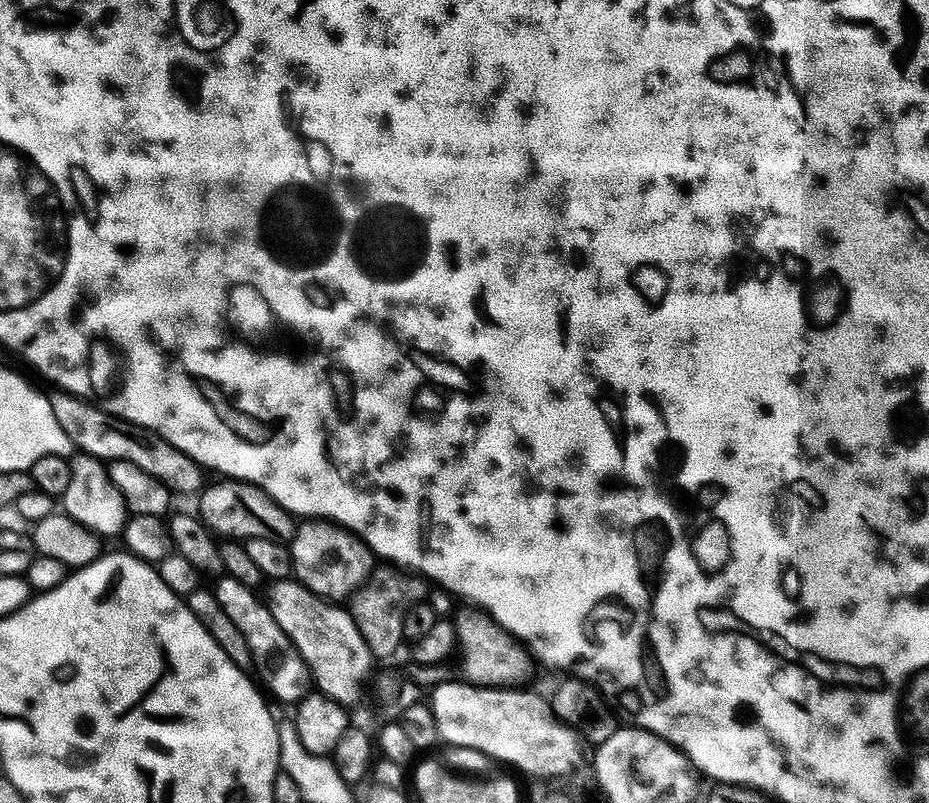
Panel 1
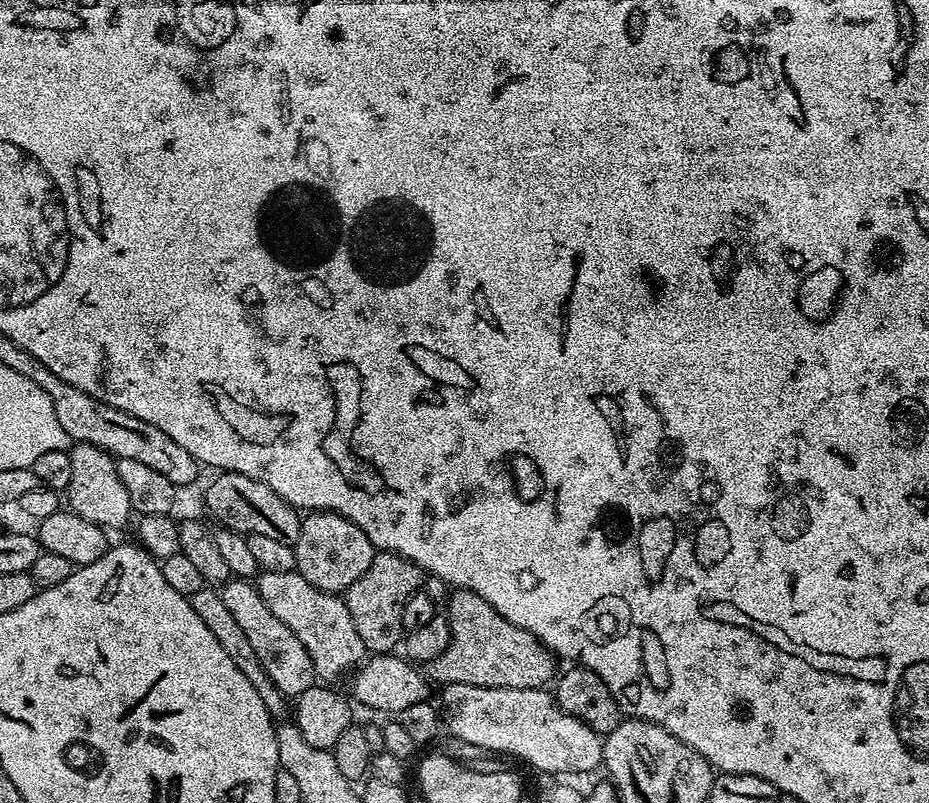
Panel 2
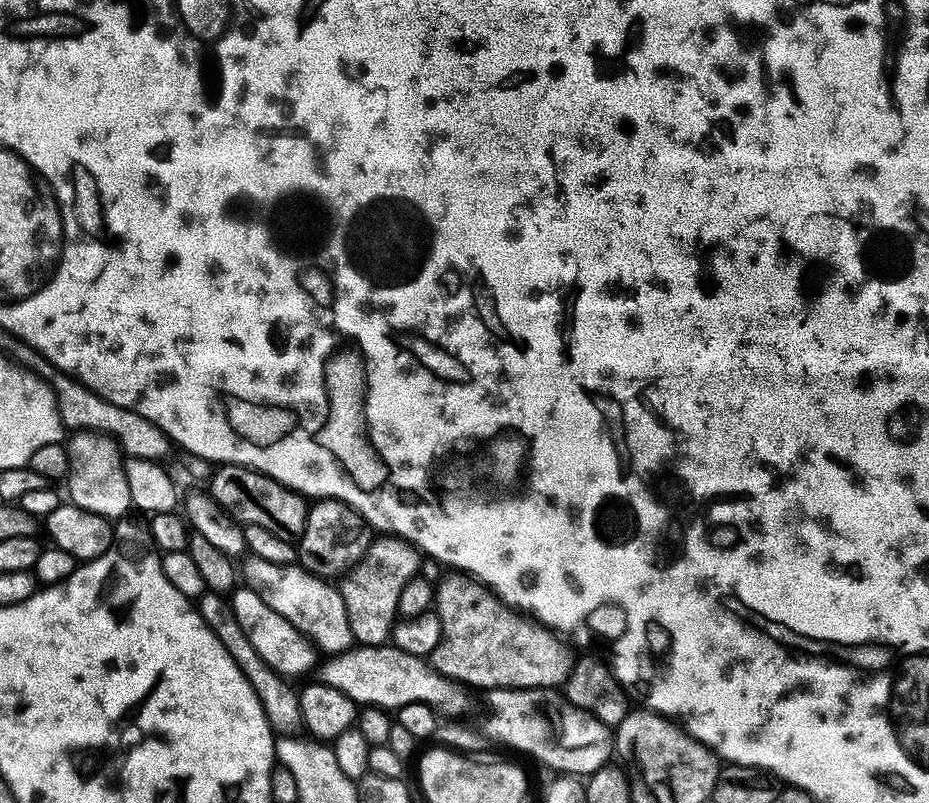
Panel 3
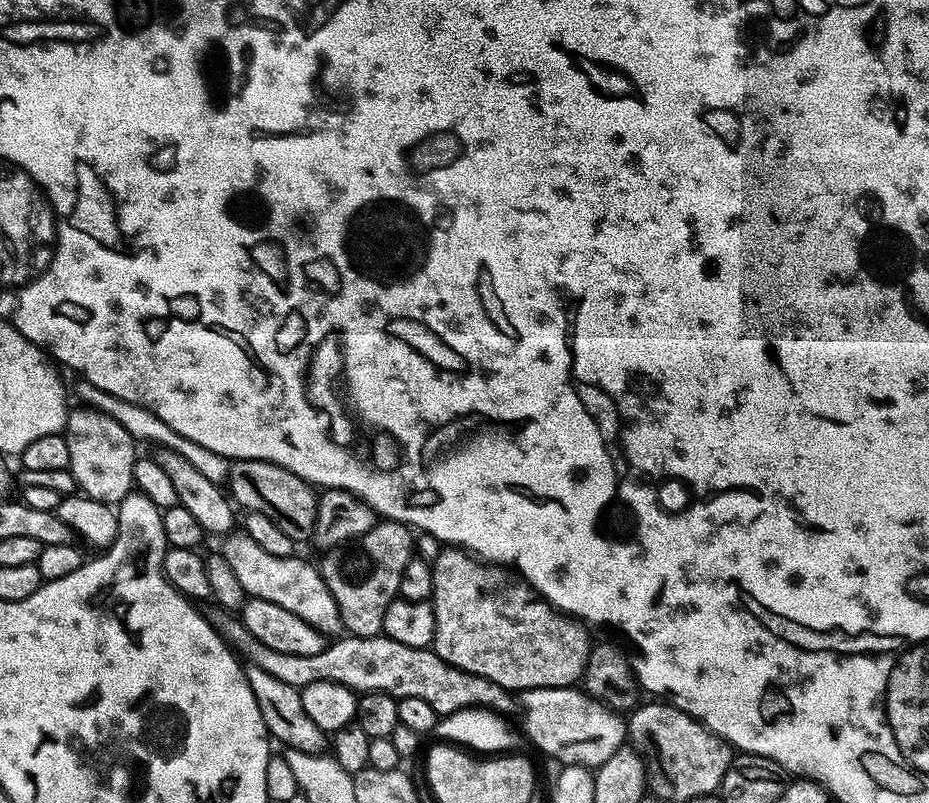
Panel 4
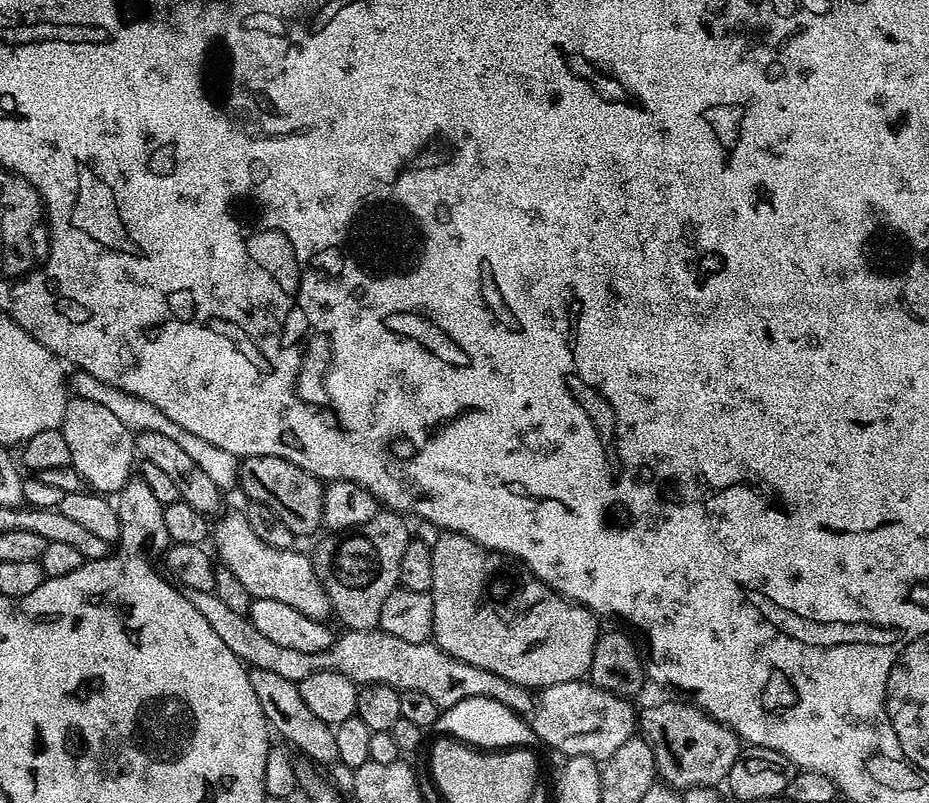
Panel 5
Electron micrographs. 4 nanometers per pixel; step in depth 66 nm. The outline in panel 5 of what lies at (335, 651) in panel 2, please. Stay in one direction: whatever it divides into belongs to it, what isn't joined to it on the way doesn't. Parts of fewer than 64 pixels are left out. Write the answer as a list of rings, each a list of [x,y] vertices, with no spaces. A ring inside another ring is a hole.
[[[243,511],[226,512],[214,524],[215,555],[218,560],[220,555],[219,563],[234,570],[235,576],[242,581],[242,586],[246,586],[246,590],[250,590],[253,598],[275,598],[278,602],[286,602],[286,606],[294,606],[294,610],[306,614],[306,618],[327,621],[333,615],[332,603],[311,559],[292,548],[266,546],[266,542],[262,542],[262,538],[254,534]]]

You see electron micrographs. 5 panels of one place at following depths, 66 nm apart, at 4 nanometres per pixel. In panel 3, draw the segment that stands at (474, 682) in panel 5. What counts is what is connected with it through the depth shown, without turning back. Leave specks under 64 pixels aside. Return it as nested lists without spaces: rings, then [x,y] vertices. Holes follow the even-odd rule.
[[[391,642],[386,644],[361,644],[347,648],[327,657],[328,660],[319,665],[319,683],[334,686],[334,690],[342,690],[357,705],[375,705],[385,710],[395,710],[402,706],[410,706],[410,702],[422,702],[430,706],[441,717],[464,718],[472,708],[473,693],[459,680],[444,676],[423,656],[406,654],[406,650],[398,650]]]

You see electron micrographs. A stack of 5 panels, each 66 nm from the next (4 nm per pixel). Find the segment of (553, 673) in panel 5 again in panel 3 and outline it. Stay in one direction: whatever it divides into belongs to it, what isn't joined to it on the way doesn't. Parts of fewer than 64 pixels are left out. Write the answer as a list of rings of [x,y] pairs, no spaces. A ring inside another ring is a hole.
[[[467,574],[448,575],[434,588],[434,610],[442,622],[442,638],[430,657],[434,670],[473,689],[556,690],[563,685],[572,672],[574,655],[557,633],[531,615],[504,603],[479,580]]]

